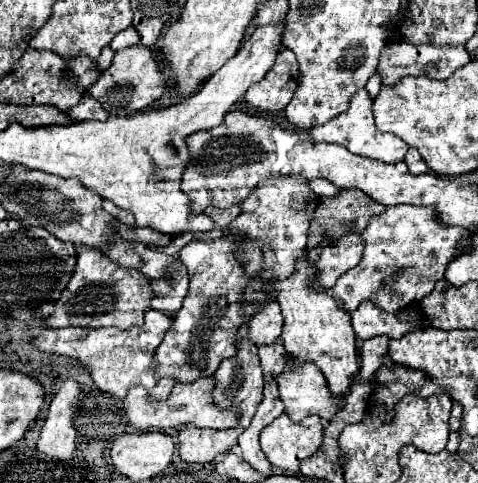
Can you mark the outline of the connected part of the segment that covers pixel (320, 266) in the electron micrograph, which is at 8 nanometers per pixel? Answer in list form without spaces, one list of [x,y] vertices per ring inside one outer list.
[[[347,235],[337,239],[335,243],[327,245],[321,251],[319,261],[315,263],[315,279],[317,287],[331,289],[333,283],[351,267],[355,267],[361,259],[361,237],[359,235]]]

